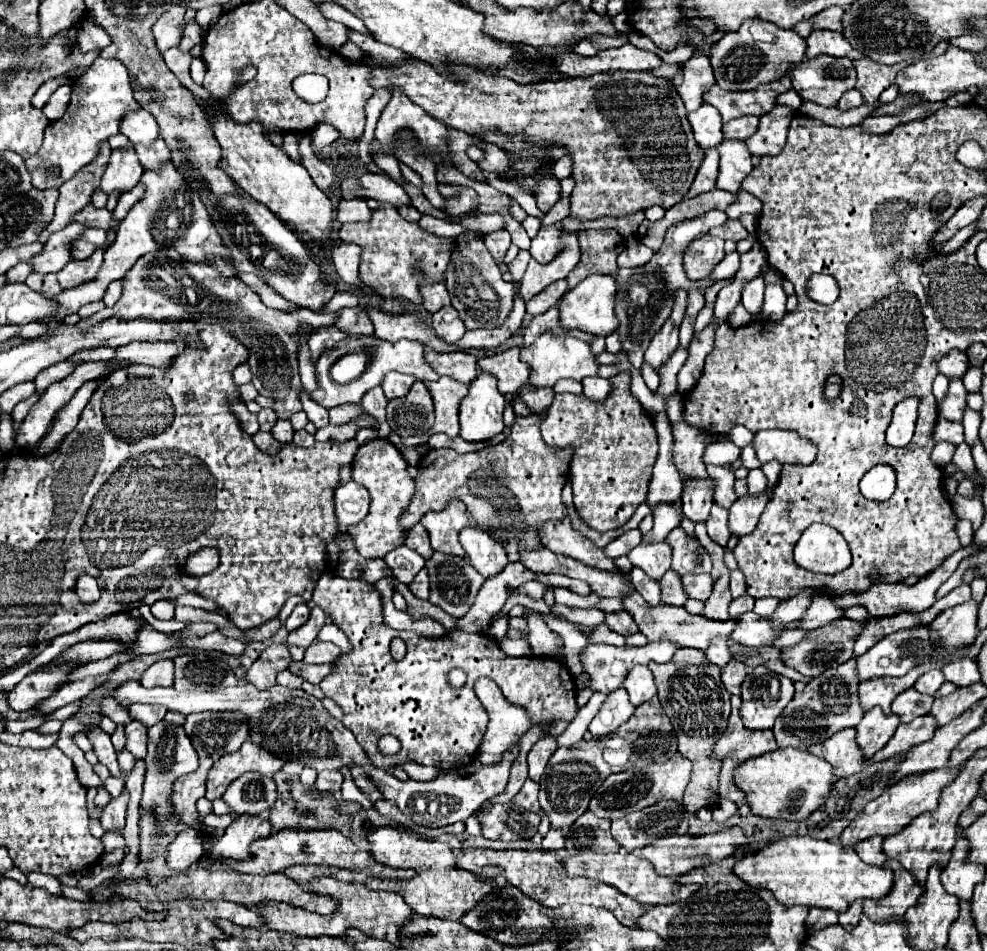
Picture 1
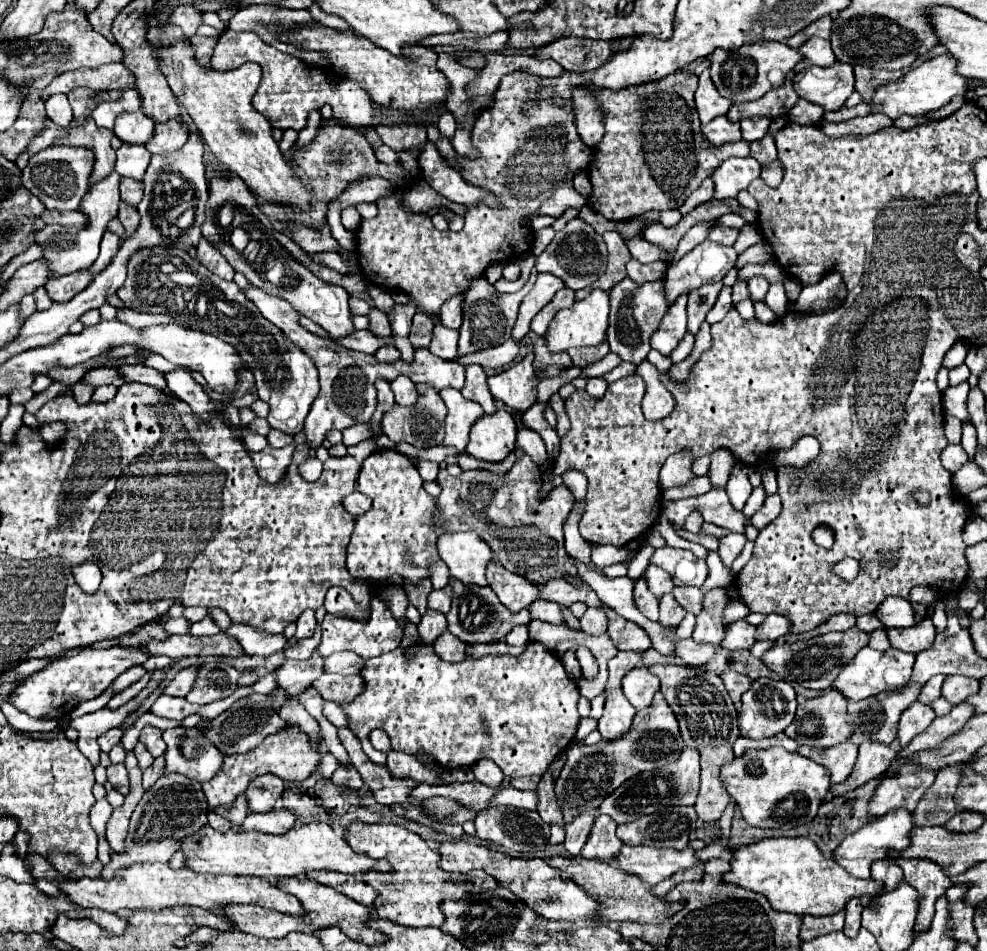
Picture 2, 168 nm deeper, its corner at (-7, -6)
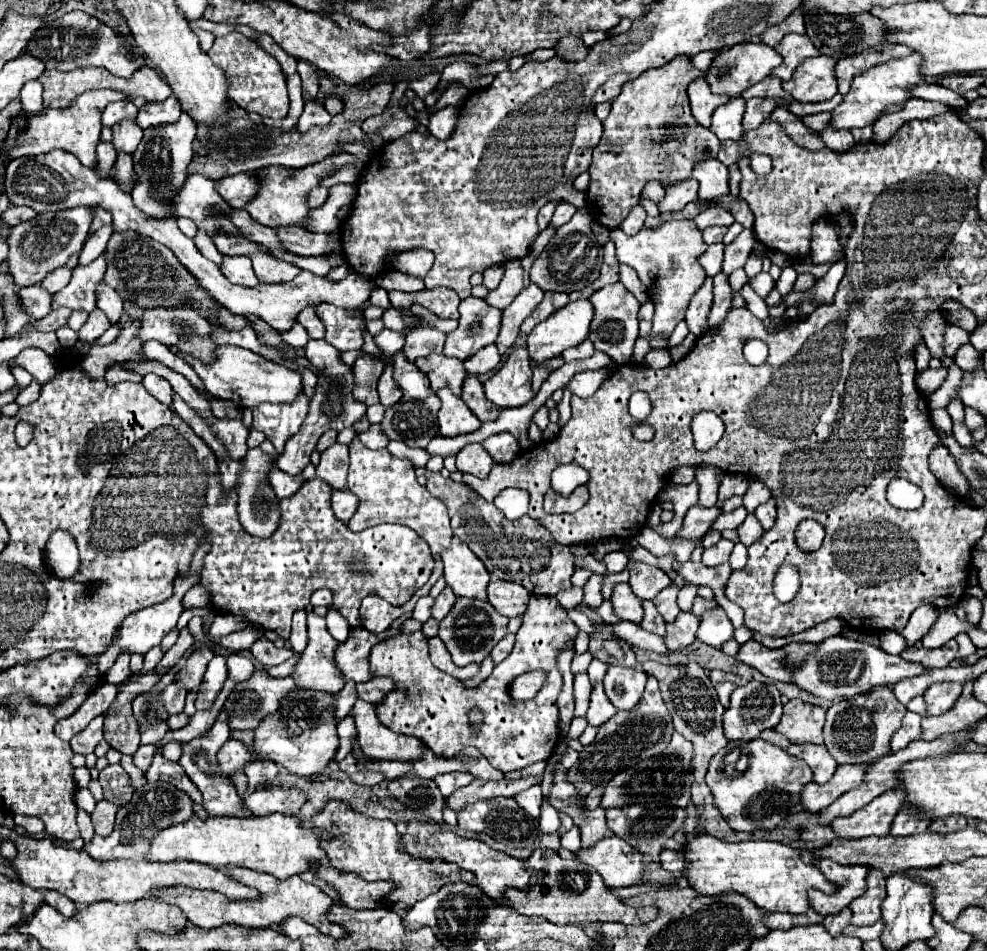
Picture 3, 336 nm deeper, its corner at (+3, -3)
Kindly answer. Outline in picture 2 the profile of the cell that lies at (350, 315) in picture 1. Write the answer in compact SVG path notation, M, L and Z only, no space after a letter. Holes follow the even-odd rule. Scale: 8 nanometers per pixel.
M372 309L368 319L370 319L370 331L374 335L378 335L378 337L388 337L390 335L390 319L388 319L386 313L382 313L378 309Z

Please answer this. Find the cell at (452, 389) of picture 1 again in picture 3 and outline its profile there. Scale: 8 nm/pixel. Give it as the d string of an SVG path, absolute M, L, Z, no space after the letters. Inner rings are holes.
M442 388L436 394L442 400L442 408L438 412L442 436L452 438L458 434L474 432L474 430L478 430L478 426L482 426L482 422L472 414L472 410L464 404L464 400L454 396L448 388Z

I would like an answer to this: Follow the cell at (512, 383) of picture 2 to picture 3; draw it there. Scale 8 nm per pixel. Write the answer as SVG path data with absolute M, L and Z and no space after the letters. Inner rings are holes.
M516 346L504 366L484 382L486 398L498 408L518 408L532 400L532 368L526 348Z

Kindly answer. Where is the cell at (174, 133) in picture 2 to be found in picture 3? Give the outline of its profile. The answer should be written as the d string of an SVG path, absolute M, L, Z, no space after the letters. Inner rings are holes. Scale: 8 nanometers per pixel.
M170 96L168 100L160 102L160 104L146 104L138 112L136 122L142 130L146 130L146 128L152 128L152 126L172 124L174 120L178 120L180 114L182 114L182 110L178 108L178 100L174 96Z

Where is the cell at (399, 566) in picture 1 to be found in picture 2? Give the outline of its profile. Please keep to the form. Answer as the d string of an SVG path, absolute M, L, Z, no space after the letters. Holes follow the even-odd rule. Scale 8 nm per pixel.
M430 581L420 583L420 587L408 587L408 599L410 603L420 611L420 615L424 615L428 611L428 595L432 593L432 585Z

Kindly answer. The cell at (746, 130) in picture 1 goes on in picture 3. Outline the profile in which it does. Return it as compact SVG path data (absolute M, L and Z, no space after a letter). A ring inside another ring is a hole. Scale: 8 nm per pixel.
M752 98L746 102L746 112L744 112L744 120L742 120L742 128L744 132L750 132L754 128L758 128L766 118L770 118L772 110L778 106L778 100L760 100L760 98Z

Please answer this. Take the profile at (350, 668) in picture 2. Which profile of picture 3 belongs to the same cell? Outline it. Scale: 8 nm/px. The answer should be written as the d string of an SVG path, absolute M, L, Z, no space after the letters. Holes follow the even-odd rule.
M406 613L393 621L391 626L380 634L370 634L366 628L356 626L350 630L350 635L346 642L338 644L334 652L334 662L336 668L342 672L344 680L354 680L354 682L366 682L370 680L370 666L368 666L368 654L374 644L382 642L389 635L401 633L402 623L411 618L412 613Z

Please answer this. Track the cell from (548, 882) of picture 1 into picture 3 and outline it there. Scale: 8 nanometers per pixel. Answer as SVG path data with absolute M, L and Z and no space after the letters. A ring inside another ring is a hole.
M412 820L408 824L406 834L402 836L402 842L404 842L404 850L408 854L412 854L412 856L418 856L418 858L424 858L424 860L452 862L452 864L458 864L464 870L474 872L476 874L476 884L490 898L494 898L500 904L506 904L506 900L502 900L502 892L506 892L506 888L524 890L524 886L530 886L530 884L542 880L542 876L544 876L544 872L530 872L530 870L526 870L522 866L522 860L518 860L518 858L512 858L512 856L508 856L504 852L498 852L498 850L486 846L480 840L468 840L468 838L456 836L450 830L438 830L436 824L430 824L430 822ZM442 834L448 834L448 836L442 836Z

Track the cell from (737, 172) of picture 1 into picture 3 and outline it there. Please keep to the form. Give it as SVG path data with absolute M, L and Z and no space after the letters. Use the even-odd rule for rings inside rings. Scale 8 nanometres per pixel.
M704 160L696 164L692 176L700 182L700 188L698 188L700 200L712 200L730 192L728 188L730 170L720 160Z

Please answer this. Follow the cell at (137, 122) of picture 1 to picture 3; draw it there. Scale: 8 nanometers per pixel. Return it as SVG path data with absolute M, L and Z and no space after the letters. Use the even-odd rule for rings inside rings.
M122 100L122 102L112 102L106 106L106 110L102 112L102 124L106 128L112 128L114 124L122 122L122 120L136 120L138 108L130 102L130 100Z

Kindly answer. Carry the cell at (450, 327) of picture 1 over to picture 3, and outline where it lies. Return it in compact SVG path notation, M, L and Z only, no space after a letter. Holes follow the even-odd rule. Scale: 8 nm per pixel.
M418 326L406 334L406 344L404 344L404 354L410 362L414 362L420 356L428 356L432 352L442 352L444 348L446 334L430 328L430 326Z

